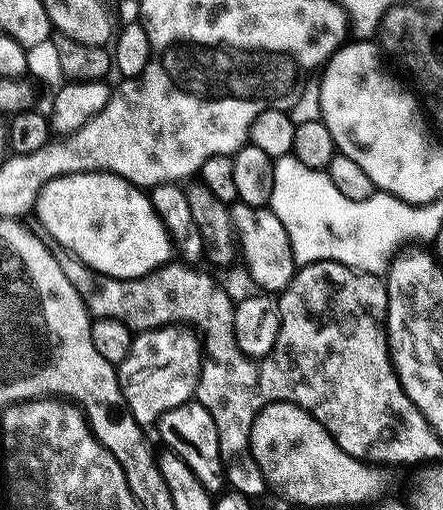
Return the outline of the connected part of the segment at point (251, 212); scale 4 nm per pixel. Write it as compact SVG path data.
M236 202L231 205L232 231L236 238L242 264L248 267L247 279L251 280L257 289L268 294L279 294L296 275L297 262L292 253L290 238L286 234L286 226L278 222L271 207L255 208Z

